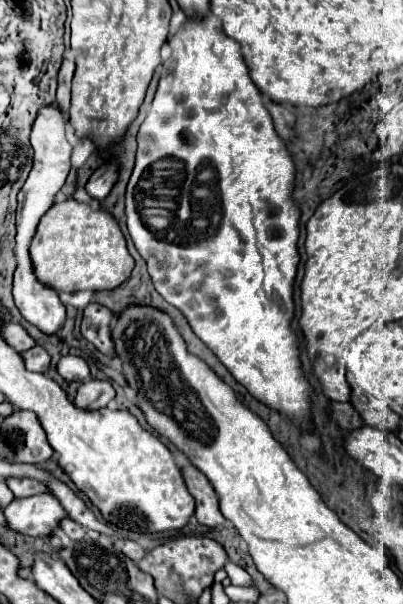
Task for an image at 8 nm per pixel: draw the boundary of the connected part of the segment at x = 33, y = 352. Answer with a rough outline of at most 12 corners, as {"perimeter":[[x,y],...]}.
{"perimeter":[[43,347],[21,353],[29,371],[47,373],[51,355]]}

